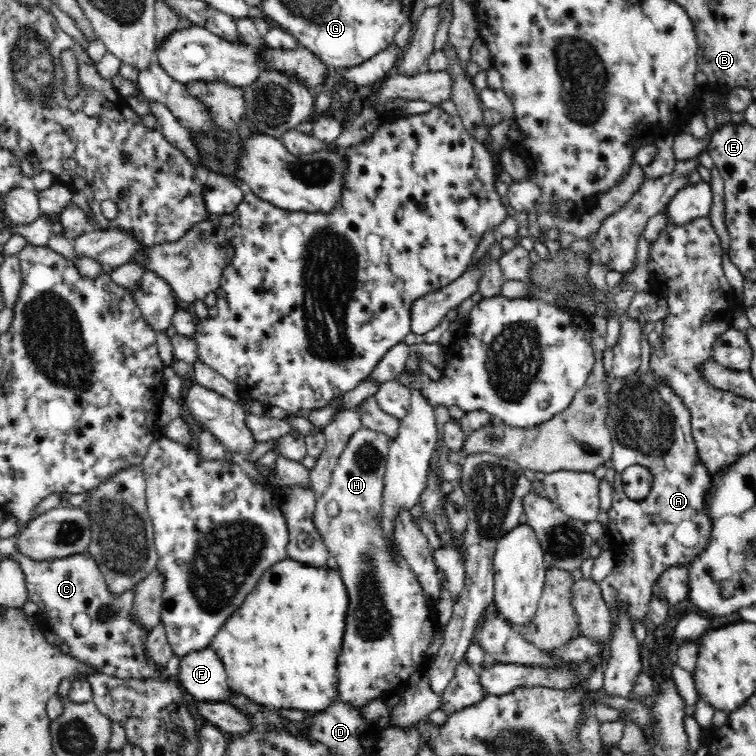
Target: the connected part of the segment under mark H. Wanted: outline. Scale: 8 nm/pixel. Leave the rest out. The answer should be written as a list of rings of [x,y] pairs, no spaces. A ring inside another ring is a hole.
[[[362,426],[360,430],[356,430],[356,432],[350,436],[348,442],[346,442],[346,447],[342,454],[340,454],[338,462],[336,462],[329,487],[318,497],[315,504],[312,522],[314,522],[318,533],[321,534],[321,538],[329,553],[336,557],[338,563],[337,569],[346,584],[349,595],[350,612],[348,612],[348,618],[350,618],[350,622],[346,622],[346,648],[342,650],[342,674],[340,674],[341,696],[339,700],[342,702],[364,703],[368,702],[370,698],[377,698],[379,696],[385,697],[391,692],[400,690],[400,688],[406,684],[409,676],[416,671],[416,666],[420,666],[422,663],[425,651],[428,649],[434,632],[436,632],[434,608],[426,601],[423,589],[420,587],[418,580],[416,580],[411,570],[405,566],[403,560],[400,558],[399,561],[395,561],[395,558],[391,558],[391,554],[387,553],[387,546],[384,546],[379,519],[381,518],[382,509],[383,478],[385,477],[385,466],[388,460],[391,442],[392,438],[384,434],[384,432],[378,432],[366,426]]]

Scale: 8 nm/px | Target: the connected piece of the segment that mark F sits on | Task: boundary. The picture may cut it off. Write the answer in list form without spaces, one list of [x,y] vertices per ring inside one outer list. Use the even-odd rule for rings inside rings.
[[[211,647],[181,658],[176,679],[194,702],[229,702],[238,693],[230,688],[226,669]]]

